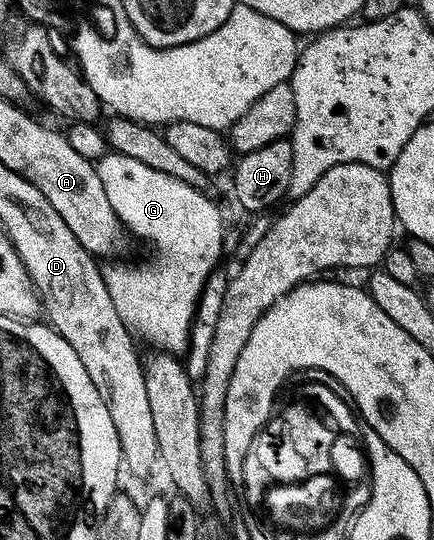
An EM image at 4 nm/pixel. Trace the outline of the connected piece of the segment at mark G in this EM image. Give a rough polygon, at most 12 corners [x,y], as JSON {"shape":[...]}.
{"shape":[[110,150],[119,222],[154,244],[102,277],[139,341],[185,353],[222,256],[203,189]]}

